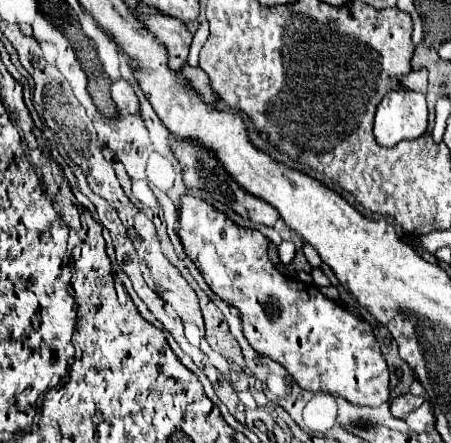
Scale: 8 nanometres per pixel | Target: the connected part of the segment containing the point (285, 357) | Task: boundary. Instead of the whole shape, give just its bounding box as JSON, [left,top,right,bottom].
[177,193,391,405]

